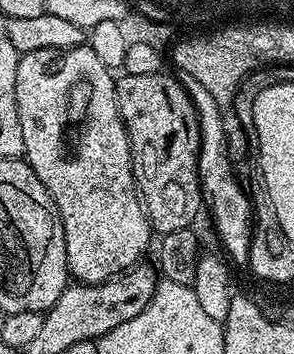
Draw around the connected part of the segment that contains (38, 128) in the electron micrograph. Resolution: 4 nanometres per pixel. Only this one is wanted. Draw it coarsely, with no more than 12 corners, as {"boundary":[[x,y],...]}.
{"boundary":[[87,44],[18,63],[23,156],[85,285],[143,258],[113,70]]}

